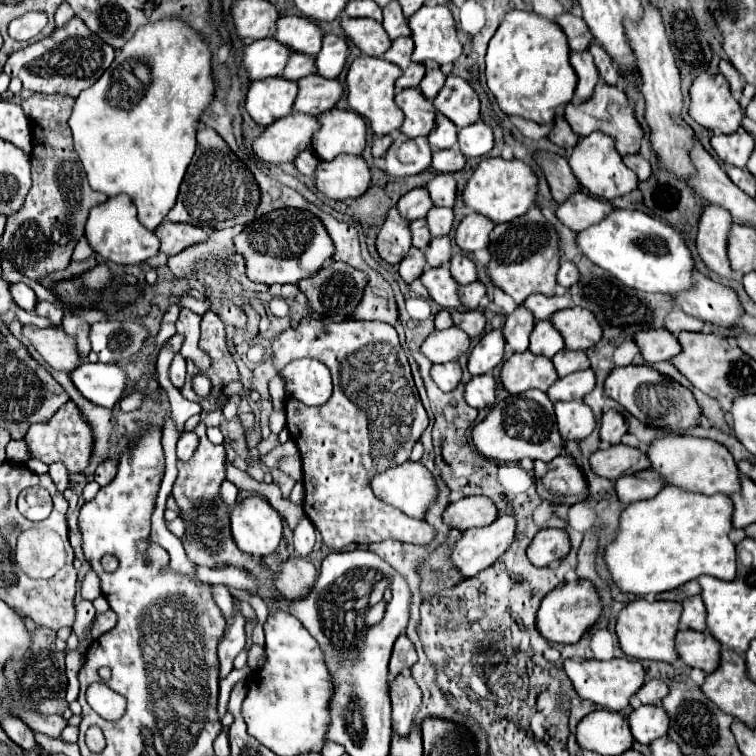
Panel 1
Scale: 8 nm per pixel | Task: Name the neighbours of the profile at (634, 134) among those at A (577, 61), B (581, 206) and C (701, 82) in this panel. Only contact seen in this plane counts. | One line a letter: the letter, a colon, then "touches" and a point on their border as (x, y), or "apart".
A: touches (592, 92)
B: apart
C: apart

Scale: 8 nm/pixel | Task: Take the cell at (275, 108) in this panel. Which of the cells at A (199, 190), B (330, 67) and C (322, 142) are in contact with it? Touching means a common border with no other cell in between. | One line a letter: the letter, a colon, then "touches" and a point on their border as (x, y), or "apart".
A: apart
B: apart
C: apart

